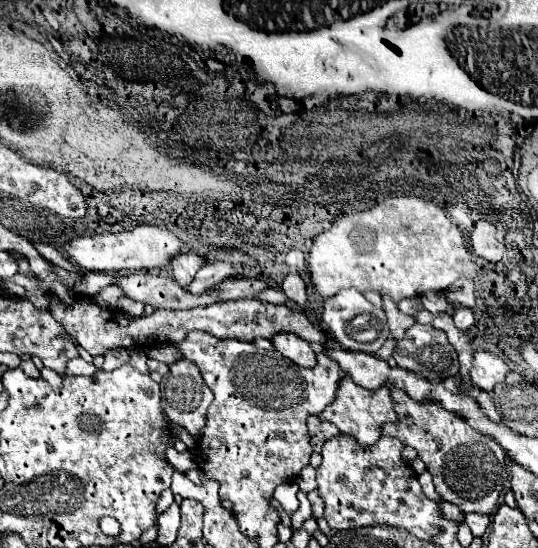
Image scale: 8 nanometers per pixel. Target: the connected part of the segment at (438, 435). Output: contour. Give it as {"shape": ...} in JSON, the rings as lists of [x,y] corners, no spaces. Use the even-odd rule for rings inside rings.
{"shape":[[[389,383],[387,387],[391,391],[397,421],[385,423],[381,433],[417,449],[419,459],[433,475],[435,489],[443,501],[457,505],[463,513],[493,513],[503,485],[509,479],[507,453],[501,449],[501,445],[473,429],[459,413],[447,411],[439,401],[413,401],[405,391]]]}

